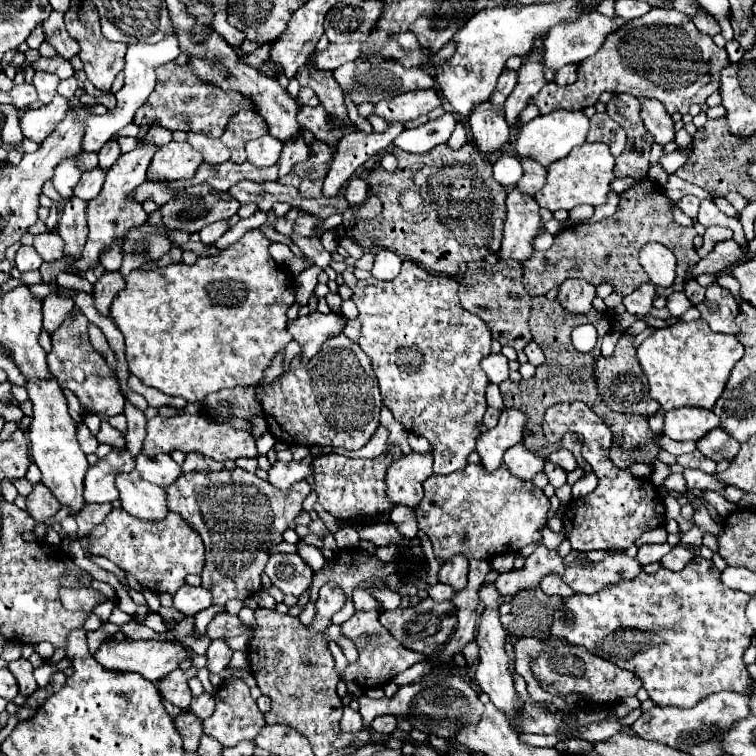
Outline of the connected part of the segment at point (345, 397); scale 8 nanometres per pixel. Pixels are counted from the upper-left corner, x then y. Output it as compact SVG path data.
M343 333L329 339L329 343L325 343L325 347L307 365L301 363L299 355L293 357L289 369L271 385L267 385L263 393L259 393L259 401L267 419L269 433L289 445L305 445L305 447L329 445L329 447L343 447L347 451L355 451L361 449L379 427L381 395L379 395L377 377L371 367L371 359L357 343L349 341Z

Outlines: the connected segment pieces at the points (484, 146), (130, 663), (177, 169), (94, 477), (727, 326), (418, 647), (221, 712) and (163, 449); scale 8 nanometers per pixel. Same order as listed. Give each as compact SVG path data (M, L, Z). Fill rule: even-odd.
M483 103L477 107L477 111L473 111L473 115L469 115L469 127L479 153L493 155L507 145L509 125L503 113L503 107L491 107L489 103Z
M103 641L95 651L95 659L105 667L137 671L149 681L157 681L177 669L179 661L189 655L171 641Z
M165 143L157 149L149 169L147 169L147 181L159 181L159 179L185 179L193 177L195 169L201 165L201 155L189 147L189 143Z
M113 449L107 457L99 459L95 467L89 467L85 475L83 497L87 503L113 503L119 499L115 477L135 469L133 455L125 449Z
M713 281L707 287L705 301L701 305L701 319L709 323L709 327L717 333L737 333L735 317L739 313L737 299L731 295L729 289L721 287L717 281Z
M425 597L417 607L407 607L407 609L397 607L393 611L383 611L379 615L379 621L403 647L431 655L439 645L443 645L449 639L449 635L457 625L457 613L453 609L455 609L453 601L437 603L431 597Z
M227 679L219 685L215 693L215 713L203 721L203 731L205 735L215 737L223 747L233 747L243 739L253 741L263 725L265 725L263 713L259 711L257 703L251 699L249 687L241 679Z
M177 413L173 417L163 417L155 415L153 419L147 421L147 437L143 443L143 453L147 455L157 455L157 453L201 453L211 457L213 461L225 463L225 461L235 461L239 457L257 457L257 447L255 439L247 431L237 431L231 425L217 425L203 413L189 415L189 413Z

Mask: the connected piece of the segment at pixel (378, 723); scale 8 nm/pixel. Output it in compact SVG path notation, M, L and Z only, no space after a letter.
M383 715L383 717L377 717L377 719L371 723L371 727L373 727L375 731L379 731L379 733L389 735L389 733L395 731L395 727L397 727L397 719L393 719L391 715Z

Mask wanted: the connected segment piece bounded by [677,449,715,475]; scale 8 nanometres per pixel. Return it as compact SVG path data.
M693 451L693 453L685 453L685 455L679 455L677 457L677 463L681 467L689 467L689 469L701 469L705 473L715 473L715 461L707 459L705 455L701 455L701 451Z

